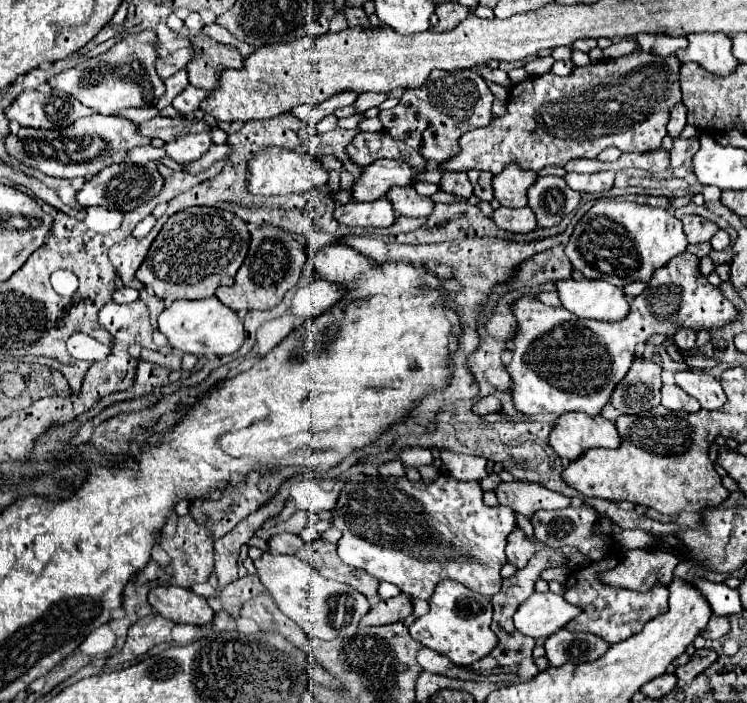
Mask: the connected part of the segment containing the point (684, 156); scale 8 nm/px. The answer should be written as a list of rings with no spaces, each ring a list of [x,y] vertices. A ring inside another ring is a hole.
[[[677,137],[671,149],[671,167],[681,167],[685,163],[689,163],[693,159],[693,155],[697,153],[697,145],[699,139],[691,137],[691,139],[681,139]]]

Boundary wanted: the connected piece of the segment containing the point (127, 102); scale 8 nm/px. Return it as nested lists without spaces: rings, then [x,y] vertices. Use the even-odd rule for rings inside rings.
[[[153,31],[127,35],[109,51],[51,77],[47,83],[51,85],[51,89],[69,93],[101,115],[115,115],[119,109],[125,107],[153,107],[153,101],[157,101],[161,93],[165,93],[165,85],[155,73],[155,41],[157,37]]]

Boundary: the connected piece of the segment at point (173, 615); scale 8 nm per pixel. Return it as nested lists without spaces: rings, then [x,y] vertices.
[[[155,587],[149,593],[149,603],[173,623],[207,625],[215,617],[215,611],[203,597],[183,587]]]

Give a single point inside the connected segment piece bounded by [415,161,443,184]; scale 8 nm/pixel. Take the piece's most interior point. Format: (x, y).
(434, 173)

